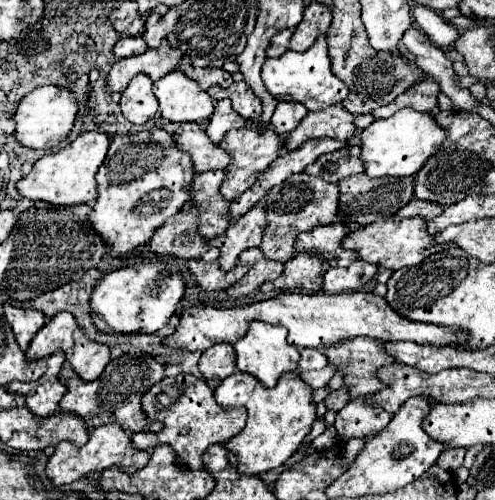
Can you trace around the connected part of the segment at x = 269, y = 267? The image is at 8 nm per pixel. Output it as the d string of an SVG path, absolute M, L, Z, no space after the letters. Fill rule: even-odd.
M258 247L246 249L240 253L240 263L248 263L250 271L228 289L230 297L240 297L246 295L250 291L254 291L256 287L260 287L264 281L272 281L276 277L282 275L284 271L284 263L266 259L266 255L262 255L262 251L258 251Z

